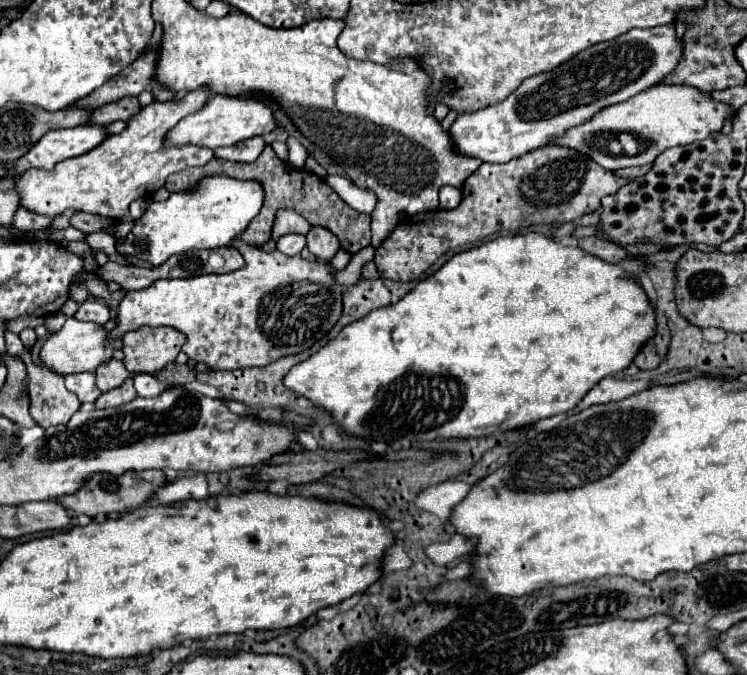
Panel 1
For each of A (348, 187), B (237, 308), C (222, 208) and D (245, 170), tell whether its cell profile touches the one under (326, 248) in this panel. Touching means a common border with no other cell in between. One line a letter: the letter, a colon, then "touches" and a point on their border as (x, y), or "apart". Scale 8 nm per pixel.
A: apart
B: touches (321, 260)
C: apart
D: touches (330, 231)

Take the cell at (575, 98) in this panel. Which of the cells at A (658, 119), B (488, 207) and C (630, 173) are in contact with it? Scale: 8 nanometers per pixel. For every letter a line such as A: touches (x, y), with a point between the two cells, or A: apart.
A: touches (602, 110)
B: touches (515, 158)
C: apart

